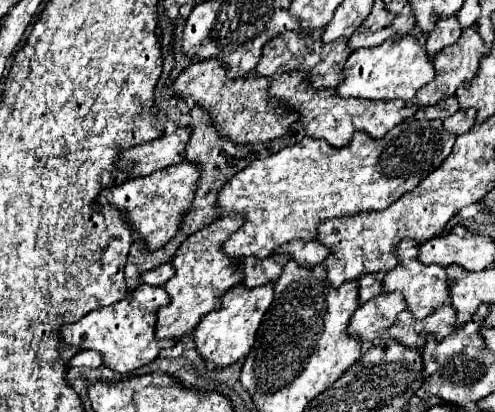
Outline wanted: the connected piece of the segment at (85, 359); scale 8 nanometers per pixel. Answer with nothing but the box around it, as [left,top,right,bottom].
[70,350,102,368]

